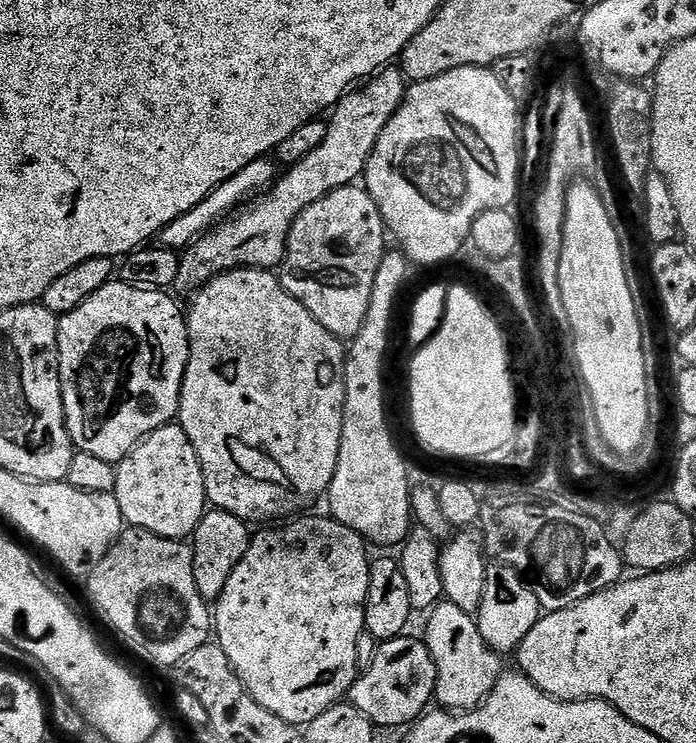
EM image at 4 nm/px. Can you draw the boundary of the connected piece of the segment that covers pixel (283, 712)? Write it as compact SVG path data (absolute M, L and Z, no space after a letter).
M304 514L299 518L289 519L279 526L268 526L260 530L265 532L257 531L242 562L234 566L234 574L230 574L230 582L226 582L226 590L222 590L220 597L214 601L214 636L222 646L222 650L226 650L226 658L230 658L230 666L235 670L236 677L252 695L254 702L258 702L258 706L270 710L270 714L278 714L282 722L290 722L293 726L307 726L310 722L314 722L314 718L318 718L318 714L322 714L322 710L341 703L351 693L352 683L356 681L358 675L356 655L360 652L360 635L363 637L366 632L364 603L370 582L370 555L368 556L367 550L364 549L366 547L364 537L342 526L342 522L333 520L331 515L308 515L312 514Z

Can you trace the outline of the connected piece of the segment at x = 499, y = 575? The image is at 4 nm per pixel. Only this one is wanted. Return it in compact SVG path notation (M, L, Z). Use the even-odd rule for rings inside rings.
M495 562L488 564L480 611L475 613L474 619L486 646L490 646L490 650L501 654L515 653L520 643L526 638L526 634L534 630L541 615L542 607L538 602L538 594L534 594L532 587L512 565Z

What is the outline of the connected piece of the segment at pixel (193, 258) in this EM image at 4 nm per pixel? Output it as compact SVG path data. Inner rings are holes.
M389 66L360 87L345 94L340 103L331 109L332 120L327 121L326 139L318 150L302 158L302 162L291 165L285 176L283 173L271 188L252 202L257 204L249 203L241 207L235 214L221 220L211 232L201 236L195 244L183 249L175 291L195 294L214 277L234 268L275 269L283 261L284 251L288 249L288 235L298 214L326 194L355 185L363 177L370 154L382 130L386 130L386 122L390 122L398 106L402 106L409 85L399 67Z

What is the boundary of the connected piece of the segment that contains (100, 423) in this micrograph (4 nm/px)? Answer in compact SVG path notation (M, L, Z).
M109 282L102 286L82 306L70 310L58 320L58 358L60 359L60 389L64 403L64 417L73 445L86 454L102 458L102 462L117 465L135 450L154 430L173 423L180 411L180 391L184 381L184 371L188 365L188 321L185 313L168 297L169 293L154 288L135 288L129 284Z

